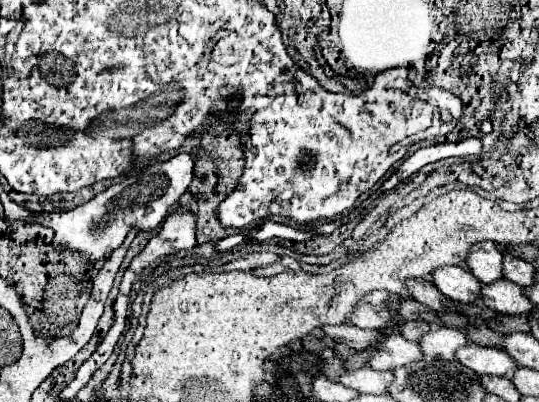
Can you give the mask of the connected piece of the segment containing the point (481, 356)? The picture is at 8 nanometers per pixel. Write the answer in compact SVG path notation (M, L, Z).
M477 344L465 346L465 350L457 350L457 360L471 368L477 374L487 376L507 376L513 378L517 370L517 362L505 350L499 348L485 348Z

